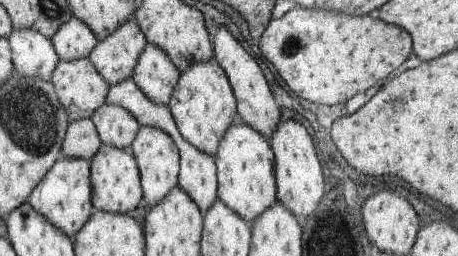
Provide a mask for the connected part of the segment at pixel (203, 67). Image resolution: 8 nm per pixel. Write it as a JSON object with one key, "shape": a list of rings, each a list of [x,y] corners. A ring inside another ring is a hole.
{"shape":[[[215,61],[195,63],[180,73],[178,86],[168,107],[174,115],[182,136],[195,148],[214,158],[218,154],[220,141],[227,130],[238,119],[237,97],[222,65]]]}

